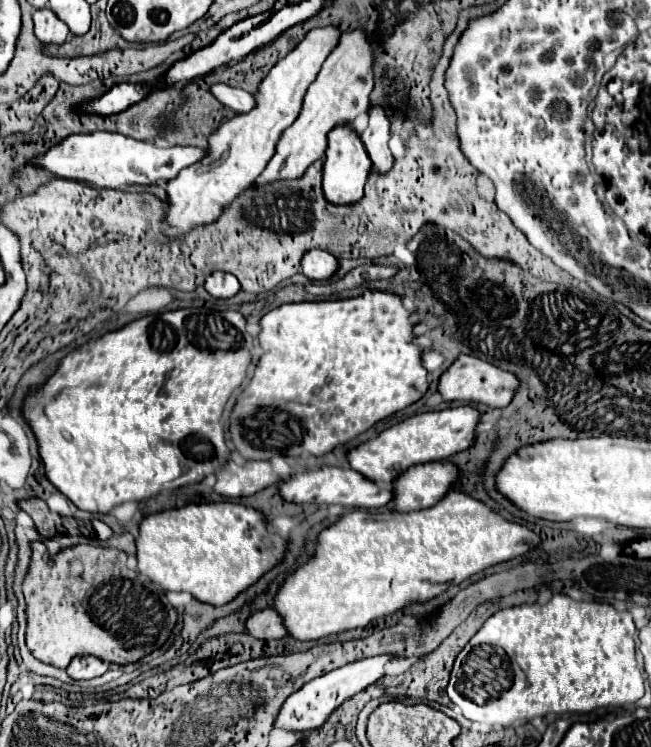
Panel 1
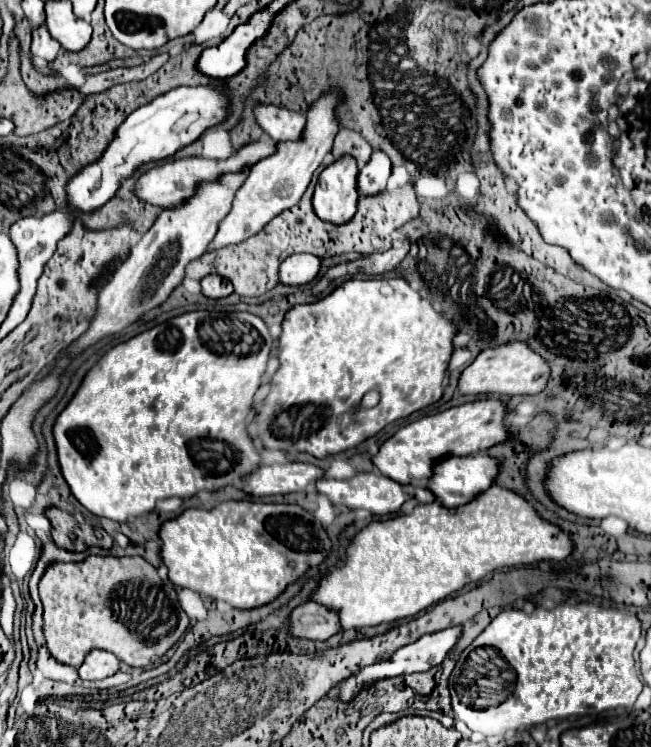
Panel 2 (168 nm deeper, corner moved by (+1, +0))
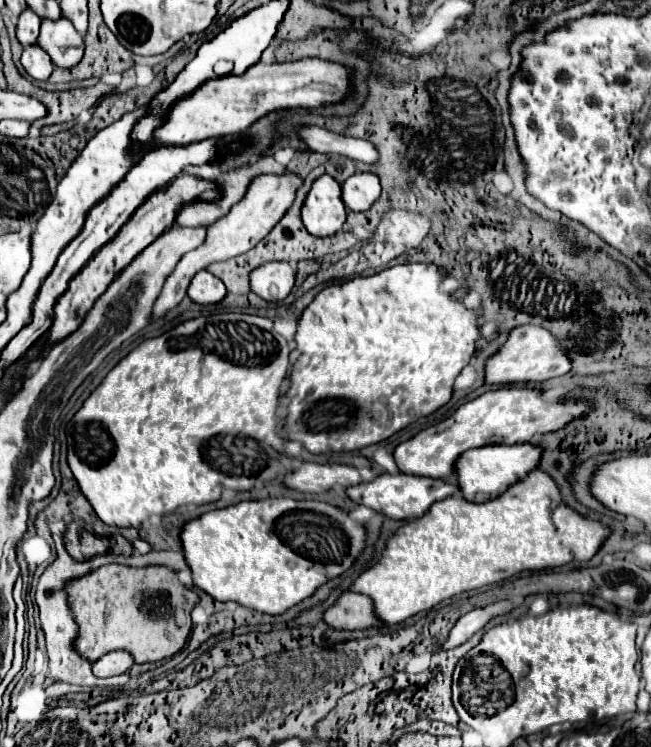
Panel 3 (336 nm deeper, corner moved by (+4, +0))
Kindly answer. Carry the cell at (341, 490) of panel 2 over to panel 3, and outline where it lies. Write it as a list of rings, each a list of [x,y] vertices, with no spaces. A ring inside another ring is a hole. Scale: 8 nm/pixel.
[[[381,473],[369,483],[347,487],[345,493],[351,501],[371,507],[373,511],[383,513],[389,519],[415,519],[415,517],[421,517],[431,507],[431,503],[457,493],[457,487],[443,483],[441,479],[427,479],[427,477],[415,477],[415,475],[403,475],[403,473],[397,473],[397,475]]]

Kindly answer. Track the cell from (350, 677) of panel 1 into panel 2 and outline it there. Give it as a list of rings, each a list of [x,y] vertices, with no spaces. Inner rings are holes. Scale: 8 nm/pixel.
[[[456,625],[456,627],[450,627],[450,629],[442,629],[442,631],[438,631],[438,633],[424,635],[422,639],[418,639],[418,641],[414,641],[414,643],[410,643],[410,645],[398,649],[398,651],[392,655],[390,661],[380,661],[380,663],[374,663],[374,665],[370,665],[370,667],[364,667],[364,669],[358,673],[358,677],[350,677],[350,679],[346,679],[346,683],[338,685],[338,695],[340,695],[340,699],[342,699],[342,701],[350,701],[360,689],[364,689],[366,685],[370,685],[370,683],[374,683],[374,681],[378,681],[378,679],[398,677],[398,675],[416,673],[416,671],[428,671],[428,669],[440,665],[440,663],[446,659],[446,655],[450,653],[450,649],[458,643],[460,635],[462,635],[462,625]]]

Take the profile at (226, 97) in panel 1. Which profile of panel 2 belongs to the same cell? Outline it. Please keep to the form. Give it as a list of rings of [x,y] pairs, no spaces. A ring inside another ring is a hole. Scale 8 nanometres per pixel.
[[[274,105],[256,107],[256,121],[274,141],[298,141],[306,127],[306,117]]]

